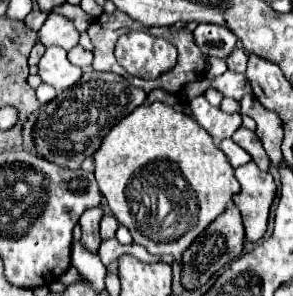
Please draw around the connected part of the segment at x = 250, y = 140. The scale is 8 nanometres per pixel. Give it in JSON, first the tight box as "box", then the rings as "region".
{"box":[232,127,270,171],"region":[[[242,127],[242,129],[238,129],[238,133],[234,133],[234,137],[232,137],[242,149],[246,149],[248,153],[250,153],[250,157],[252,157],[252,161],[262,169],[262,171],[268,171],[270,169],[270,157],[266,155],[266,151],[264,151],[264,147],[262,147],[262,141],[258,139],[258,135],[254,133],[254,131],[250,131],[250,129],[246,129],[246,127]]]}

